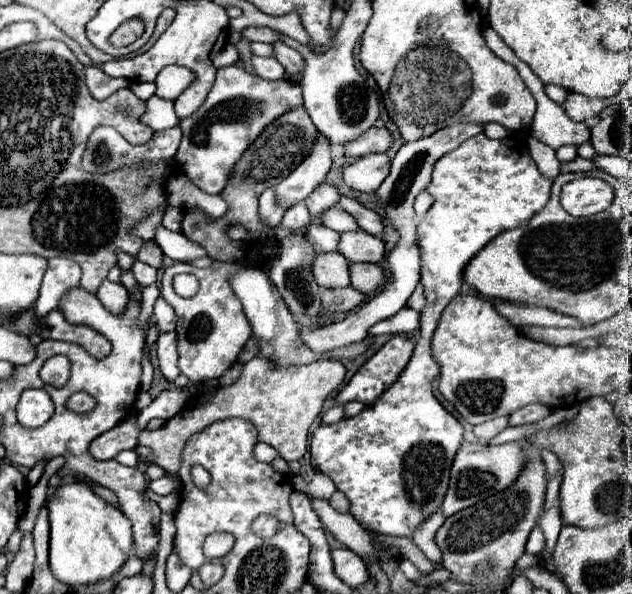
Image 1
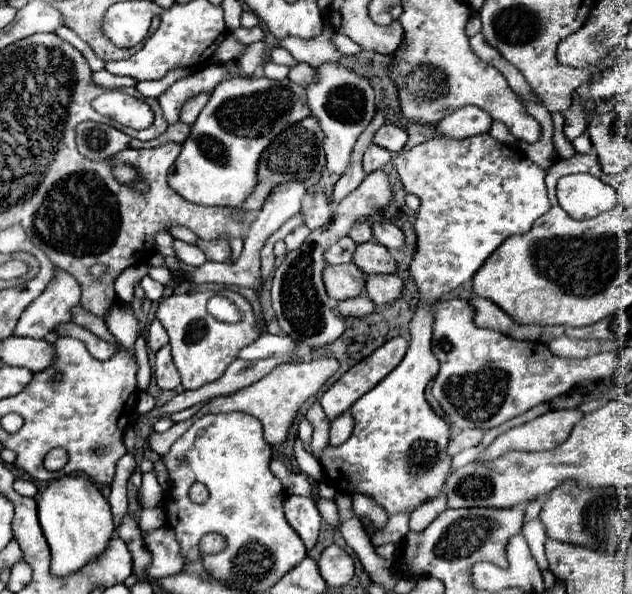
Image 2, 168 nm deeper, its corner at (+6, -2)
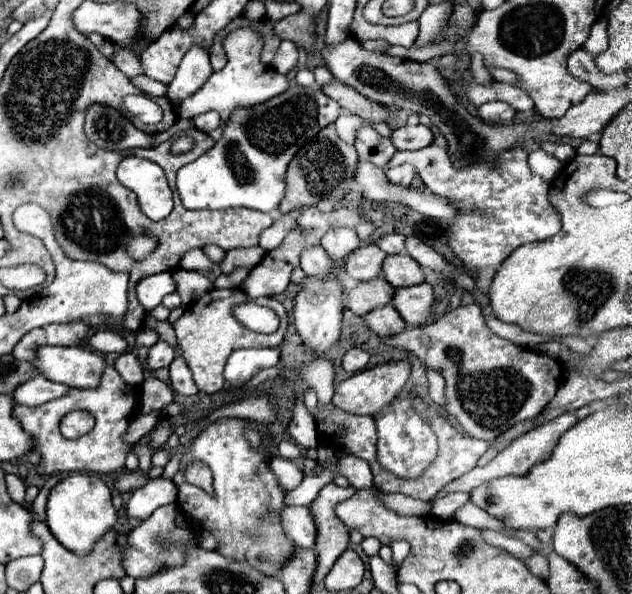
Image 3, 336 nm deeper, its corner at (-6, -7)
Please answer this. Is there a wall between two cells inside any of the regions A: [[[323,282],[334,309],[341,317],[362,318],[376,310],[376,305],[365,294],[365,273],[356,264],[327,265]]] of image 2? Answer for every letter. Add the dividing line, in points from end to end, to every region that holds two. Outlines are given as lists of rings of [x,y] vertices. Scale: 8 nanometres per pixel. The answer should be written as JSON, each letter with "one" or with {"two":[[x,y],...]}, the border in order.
{"A":{"two":[[364,293],[342,299],[334,304]]}}

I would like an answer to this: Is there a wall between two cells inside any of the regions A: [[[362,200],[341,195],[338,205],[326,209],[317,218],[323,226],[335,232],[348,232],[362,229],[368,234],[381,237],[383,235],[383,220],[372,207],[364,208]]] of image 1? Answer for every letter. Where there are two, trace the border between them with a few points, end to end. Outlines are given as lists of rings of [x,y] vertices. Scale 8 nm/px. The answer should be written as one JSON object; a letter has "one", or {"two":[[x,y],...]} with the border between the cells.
{"A":{"two":[[338,206],[341,206],[353,217],[359,228]]}}

